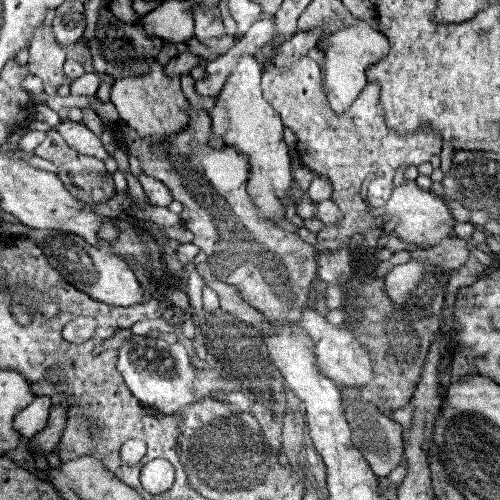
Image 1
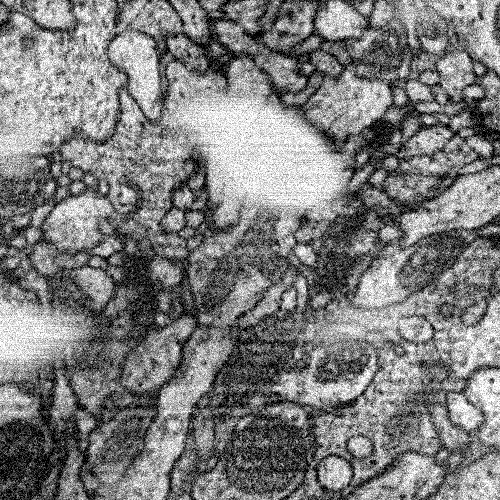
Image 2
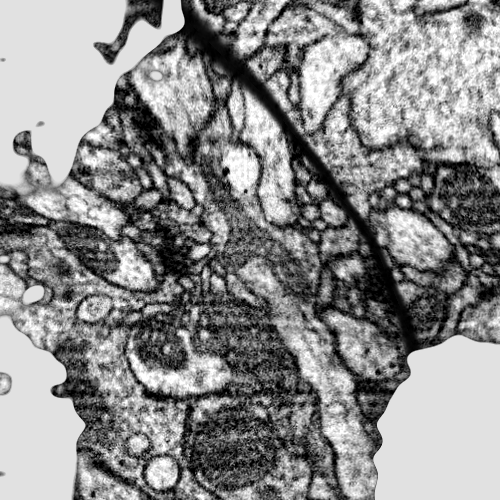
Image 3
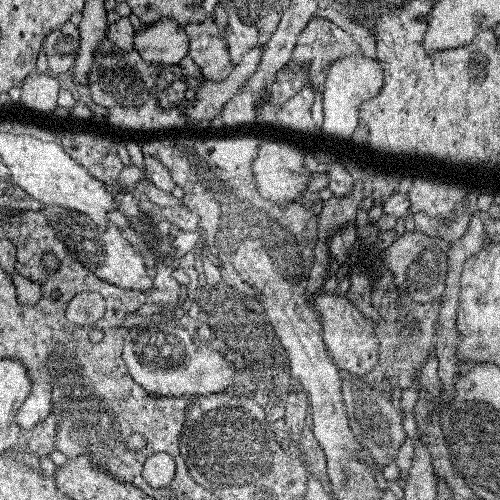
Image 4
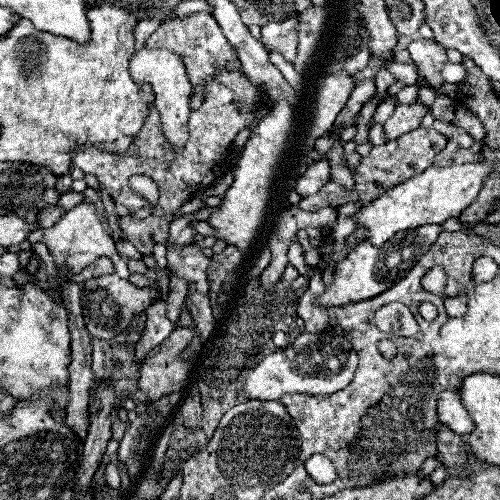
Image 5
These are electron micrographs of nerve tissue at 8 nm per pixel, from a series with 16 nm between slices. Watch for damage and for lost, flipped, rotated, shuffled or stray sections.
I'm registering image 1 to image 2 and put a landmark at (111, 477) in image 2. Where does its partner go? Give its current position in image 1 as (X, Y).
(380, 469)

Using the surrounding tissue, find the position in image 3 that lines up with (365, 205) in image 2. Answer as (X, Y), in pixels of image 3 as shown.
(152, 209)

